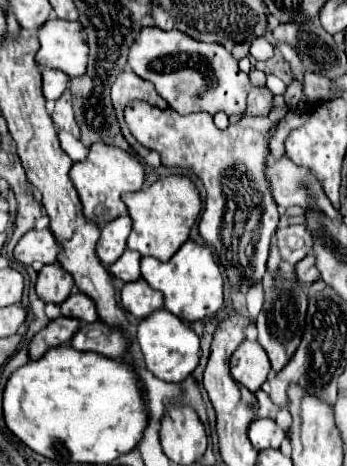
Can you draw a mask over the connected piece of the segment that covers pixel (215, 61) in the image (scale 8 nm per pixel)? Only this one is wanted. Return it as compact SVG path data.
M156 26L142 28L130 46L128 66L140 78L152 82L156 92L180 114L204 110L208 114L226 112L228 118L240 118L246 112L246 98L252 84L248 76L238 70L234 56L220 44L204 44L194 38L186 38L186 34L178 34L178 30L164 32Z

